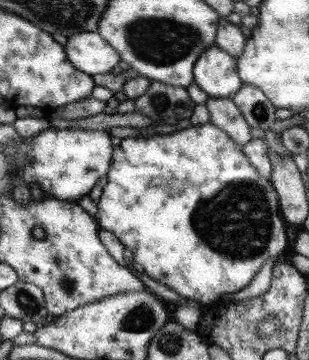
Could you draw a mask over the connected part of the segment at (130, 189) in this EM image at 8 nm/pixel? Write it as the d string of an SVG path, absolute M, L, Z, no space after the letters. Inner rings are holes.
M211 122L204 125L192 125L173 131L167 135L139 136L136 138L123 138L119 146L115 147L111 168L107 171L107 184L102 188L102 195L98 202L99 224L109 232L112 232L122 243L133 252L135 262L143 266L144 273L153 280L167 286L177 292L179 296L189 300L196 300L200 304L209 306L215 300L220 300L226 293L241 291L251 282L251 278L259 272L259 268L265 264L265 260L271 260L283 254L283 248L287 246L285 236L285 222L279 214L280 206L277 206L277 194L273 186L267 182L263 184L261 175L245 155L242 146L229 136L218 125Z

